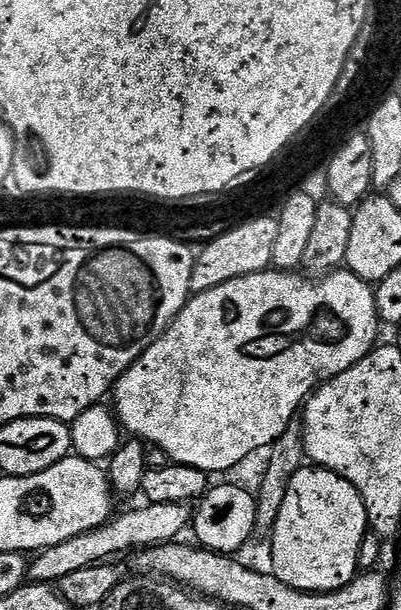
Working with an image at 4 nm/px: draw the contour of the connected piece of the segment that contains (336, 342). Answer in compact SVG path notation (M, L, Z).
M266 271L231 279L211 291L190 296L189 302L181 308L179 315L169 324L163 336L141 352L141 358L115 382L111 390L111 405L120 428L126 434L148 443L152 448L162 449L172 464L195 467L210 475L225 473L228 469L235 468L240 461L247 460L252 453L257 453L260 449L268 450L281 438L283 431L287 431L287 427L298 416L299 410L314 390L343 371L355 367L355 363L366 357L379 341L377 295L370 282L359 279L348 271L324 274L320 279L314 280L317 281L314 285L308 280L312 281L308 276L298 275L293 271Z

